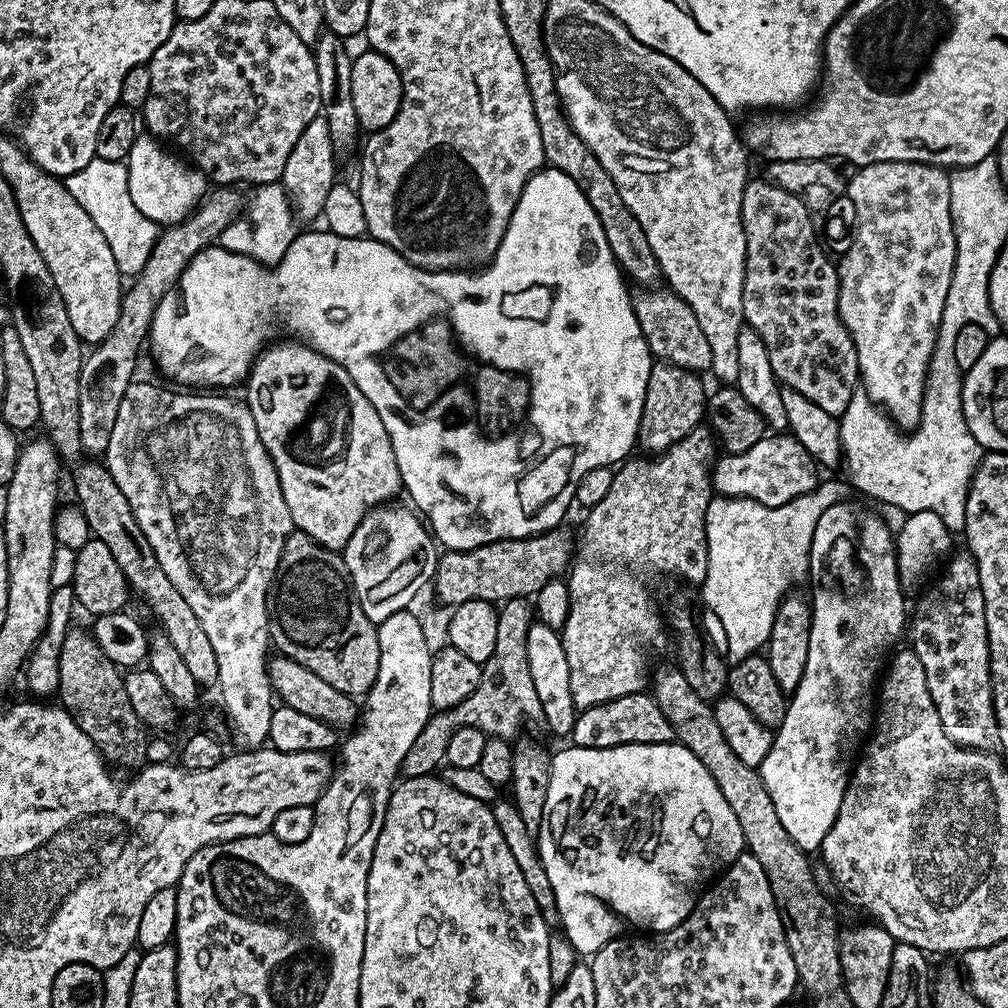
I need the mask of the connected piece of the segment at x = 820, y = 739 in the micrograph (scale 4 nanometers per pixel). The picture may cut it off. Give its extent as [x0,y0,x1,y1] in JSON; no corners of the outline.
[758,503,906,854]

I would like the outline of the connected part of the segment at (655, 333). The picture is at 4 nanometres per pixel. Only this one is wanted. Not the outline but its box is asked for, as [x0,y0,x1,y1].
[631,286,712,374]

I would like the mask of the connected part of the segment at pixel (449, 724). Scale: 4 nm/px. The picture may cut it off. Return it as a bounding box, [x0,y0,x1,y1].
[400,598,543,777]

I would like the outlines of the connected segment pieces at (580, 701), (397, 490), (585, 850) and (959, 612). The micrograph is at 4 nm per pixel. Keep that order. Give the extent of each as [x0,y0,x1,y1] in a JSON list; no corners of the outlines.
[[559,426,718,710],[246,338,402,550],[538,742,746,958],[910,550,1000,752]]

